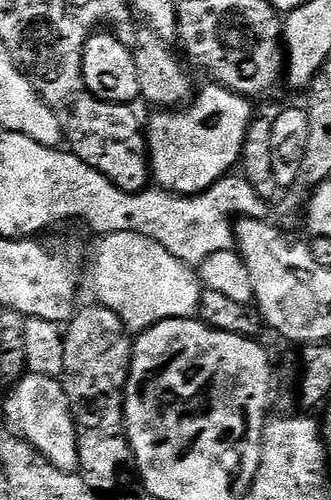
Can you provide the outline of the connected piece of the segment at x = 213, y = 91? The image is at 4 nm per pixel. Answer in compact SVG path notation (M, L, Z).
M209 85L199 94L197 91L192 101L181 108L154 112L150 127L145 127L144 138L148 143L148 165L153 181L171 195L202 194L208 187L218 186L221 178L234 165L239 165L246 134L256 114L250 107L251 99L224 86Z

